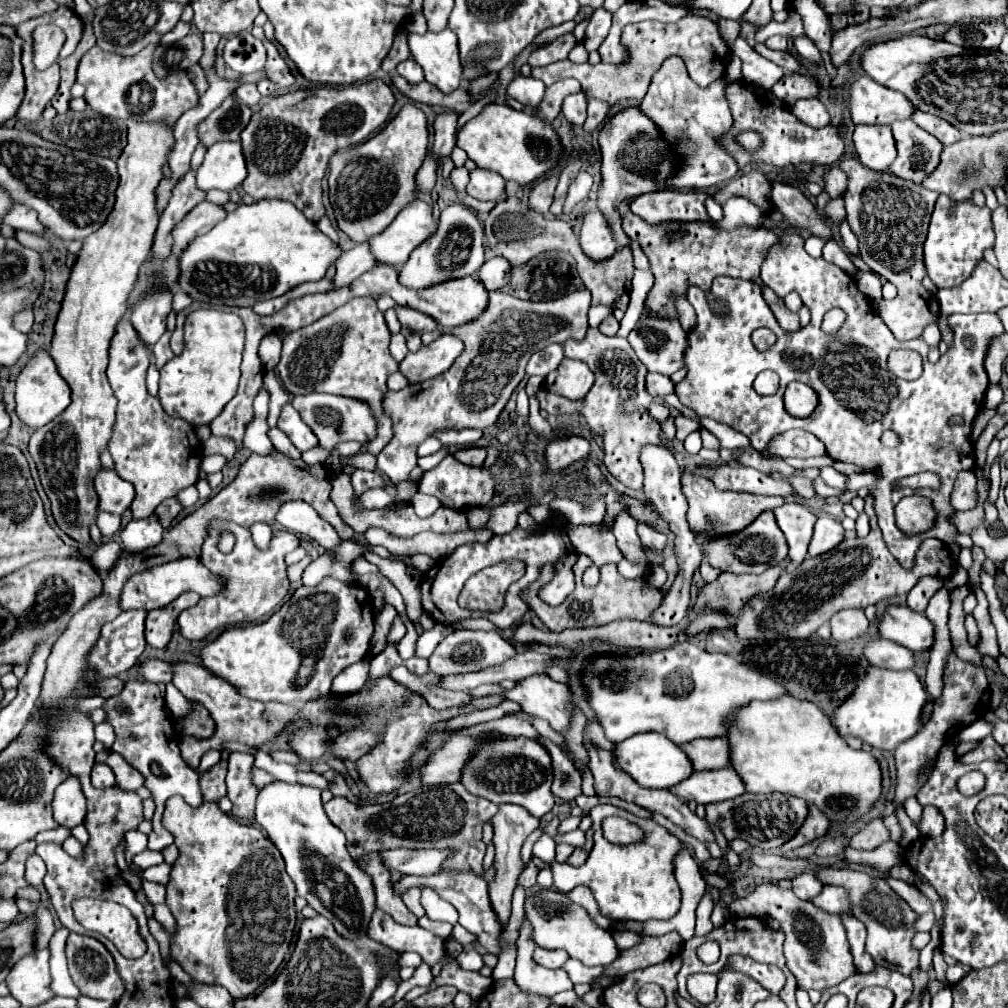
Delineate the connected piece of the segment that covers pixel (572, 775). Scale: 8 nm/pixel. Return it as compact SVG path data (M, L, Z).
M539 736L539 742L547 746L547 750L551 752L553 758L553 772L555 772L555 780L553 780L553 794L563 798L563 800L575 800L575 796L581 794L581 776L575 770L575 766L571 764L571 760L549 740Z

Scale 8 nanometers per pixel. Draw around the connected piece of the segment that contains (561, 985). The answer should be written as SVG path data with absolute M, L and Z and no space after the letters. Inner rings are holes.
M523 916L519 938L517 938L517 968L515 968L515 982L525 992L535 992L541 996L553 996L563 990L571 990L573 982L565 970L549 970L539 966L533 960L533 952L537 944L533 942L533 926Z

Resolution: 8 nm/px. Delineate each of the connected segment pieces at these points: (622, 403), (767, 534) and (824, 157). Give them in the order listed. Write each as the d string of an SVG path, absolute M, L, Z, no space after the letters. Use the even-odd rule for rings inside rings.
M589 328L585 340L567 340L563 344L565 358L583 360L591 372L595 374L595 384L587 392L583 400L569 400L555 394L537 394L541 400L541 408L547 410L551 416L571 416L579 414L587 426L603 436L603 452L605 452L605 466L607 470L623 482L631 490L643 488L643 468L639 462L641 448L647 444L665 446L661 440L661 424L649 414L649 404L655 398L645 388L647 368L635 356L635 350L625 338L607 338L597 328Z
M767 510L767 512L759 514L747 528L743 528L735 534L707 536L703 540L701 552L713 568L735 572L735 574L743 574L743 572L761 574L767 568L771 568L787 558L787 542L785 542L783 532L775 524L775 514L771 510Z
M745 80L727 82L725 96L733 114L733 126L723 134L719 144L735 158L739 170L743 170L747 164L767 164L773 168L785 168L785 166L797 166L797 164L819 164L819 166L831 166L835 164L843 154L843 140L837 134L835 126L825 126L819 130L803 126L789 110L785 102L781 102L771 90L765 90L761 86L749 84ZM741 130L757 130L763 136L763 148L755 154L745 152L737 146L733 140Z

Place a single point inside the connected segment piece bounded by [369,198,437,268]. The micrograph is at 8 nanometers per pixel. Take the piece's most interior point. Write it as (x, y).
(415, 223)

